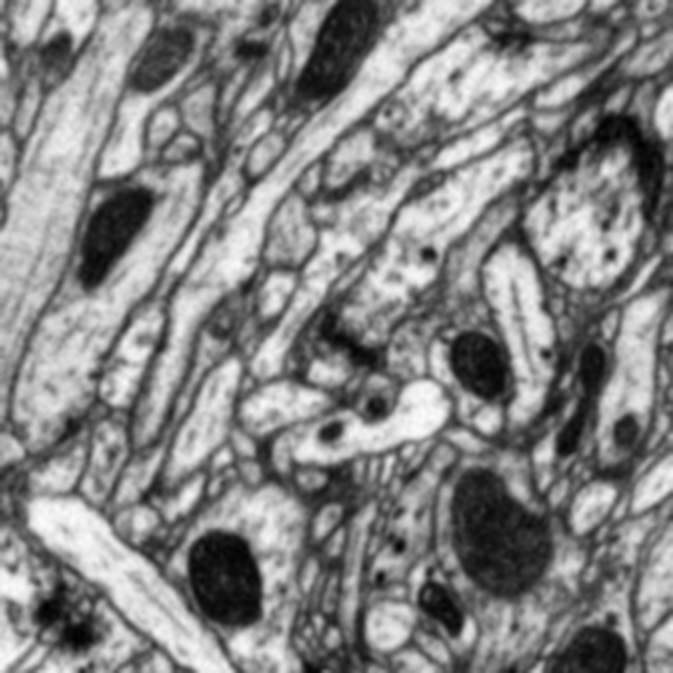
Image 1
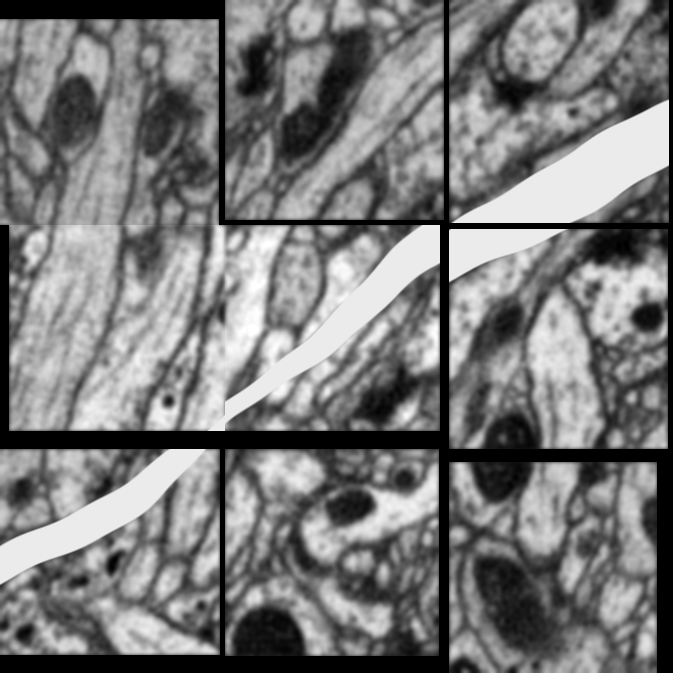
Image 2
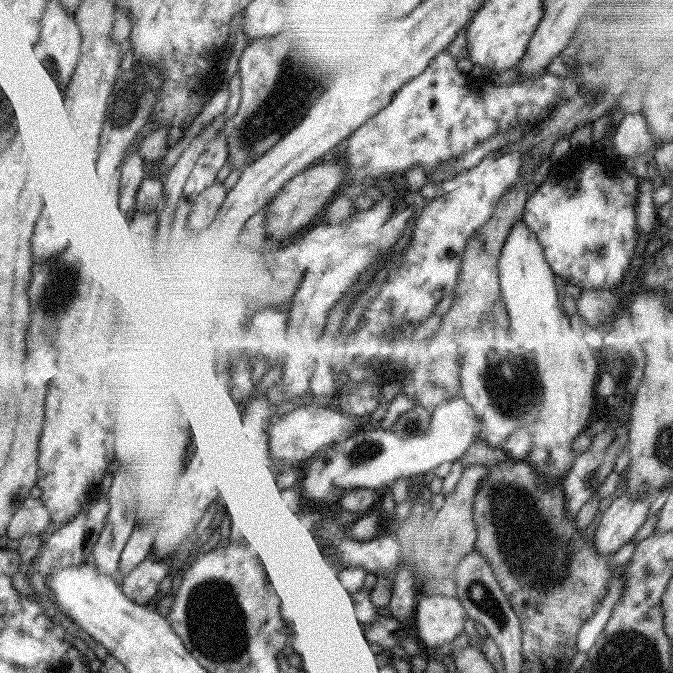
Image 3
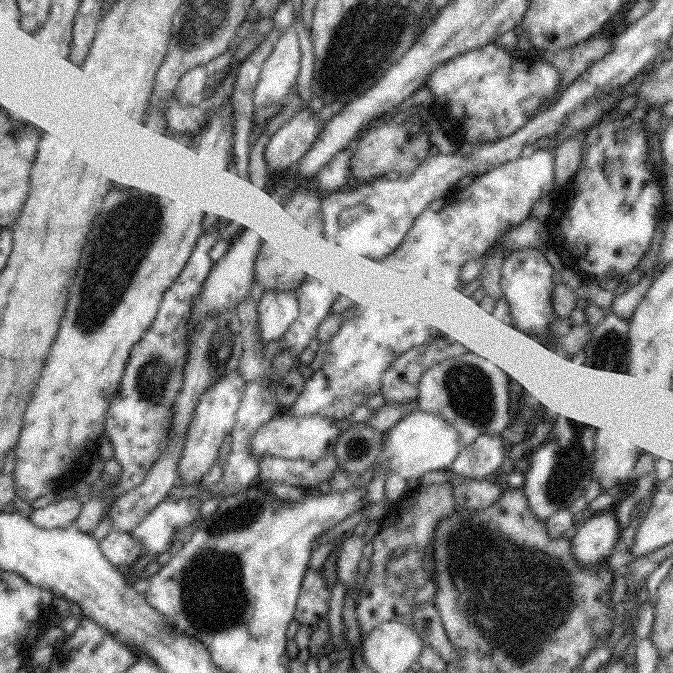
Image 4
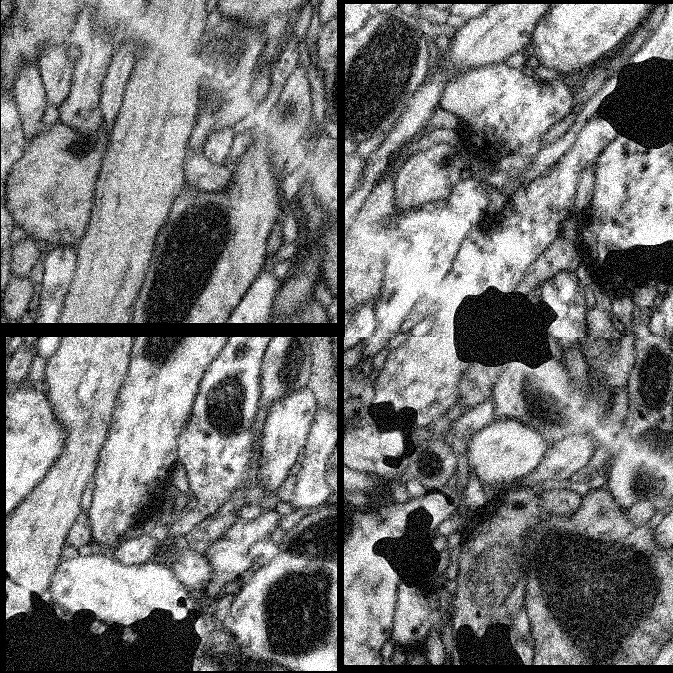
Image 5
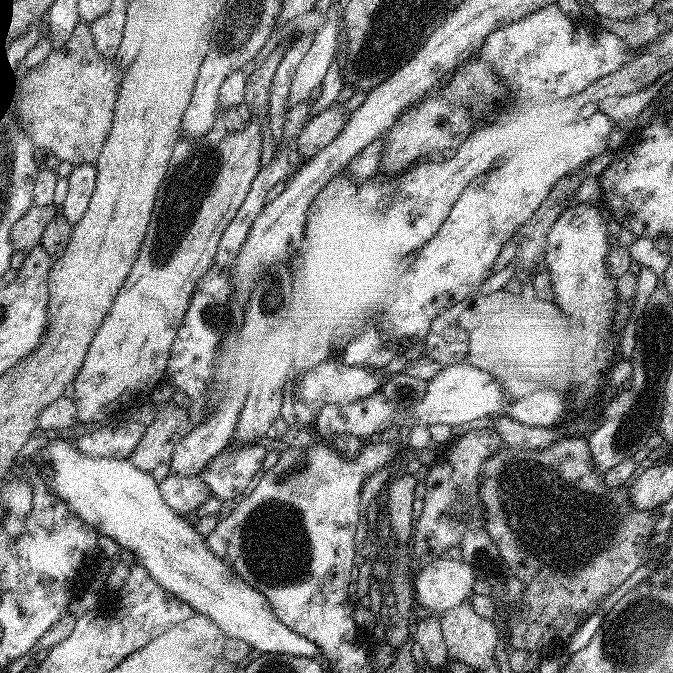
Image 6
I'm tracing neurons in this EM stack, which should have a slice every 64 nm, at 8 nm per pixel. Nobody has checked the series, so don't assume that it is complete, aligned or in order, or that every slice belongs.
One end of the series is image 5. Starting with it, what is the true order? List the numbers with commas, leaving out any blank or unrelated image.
5, 4, 6, 1, 3, 2

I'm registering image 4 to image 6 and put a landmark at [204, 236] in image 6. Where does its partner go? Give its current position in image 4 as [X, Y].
[142, 298]

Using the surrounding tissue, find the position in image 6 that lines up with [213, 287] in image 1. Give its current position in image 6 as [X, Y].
[260, 265]

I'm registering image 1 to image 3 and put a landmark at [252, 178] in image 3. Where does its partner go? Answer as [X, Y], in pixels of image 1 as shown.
[305, 137]

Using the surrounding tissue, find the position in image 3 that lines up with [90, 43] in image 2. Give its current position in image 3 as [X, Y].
[59, 26]

